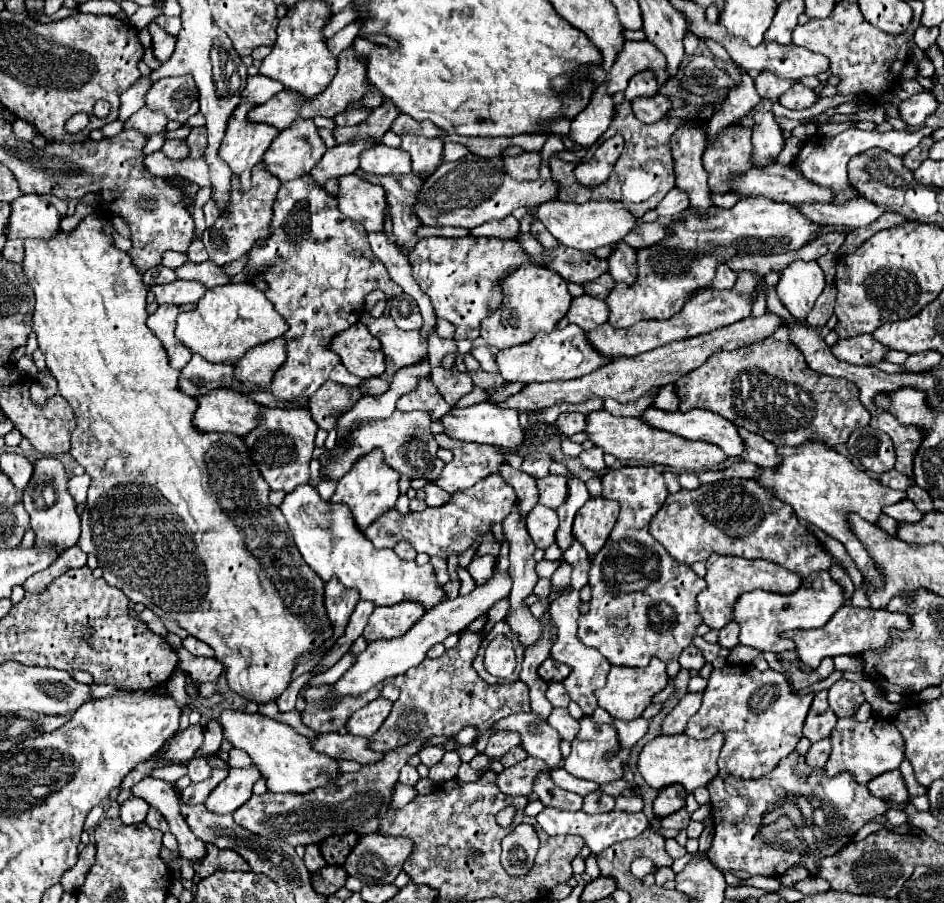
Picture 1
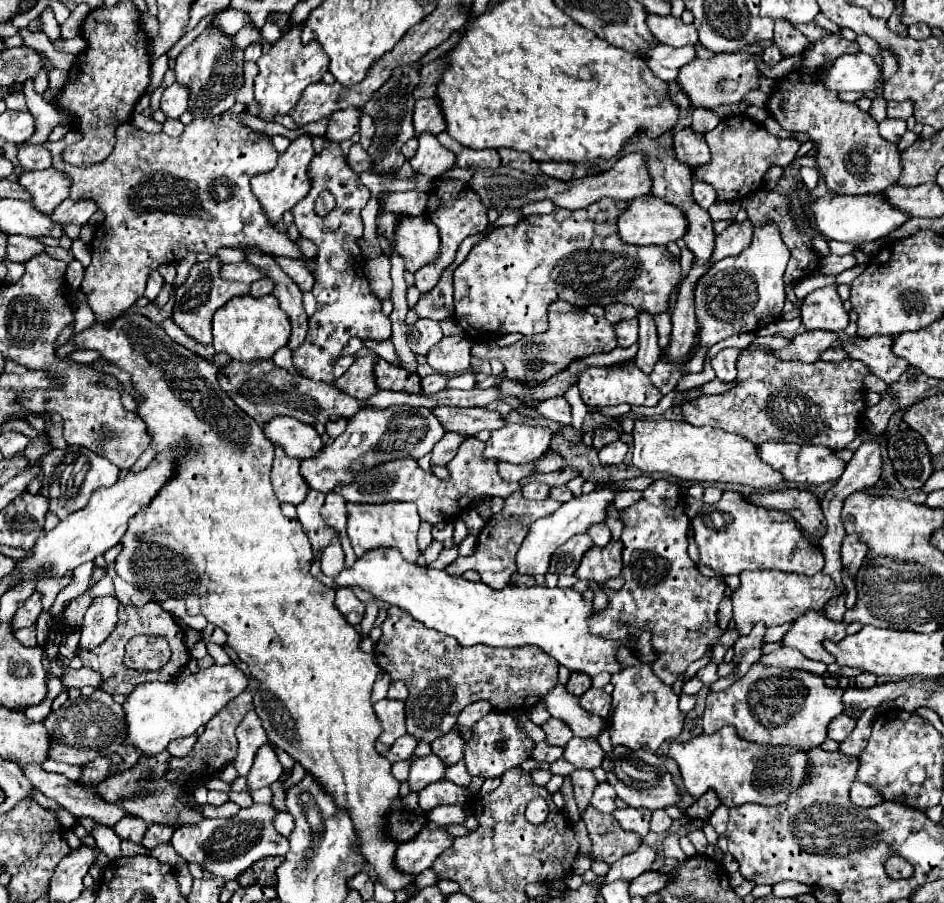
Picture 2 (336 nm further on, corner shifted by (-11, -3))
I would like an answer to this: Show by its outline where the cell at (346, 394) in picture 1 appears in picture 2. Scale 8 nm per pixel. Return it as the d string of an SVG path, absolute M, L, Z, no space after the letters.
M366 355L358 357L350 369L336 381L336 387L350 397L356 397L358 401L366 401L372 397L372 393L378 391L376 377L374 377L374 365L378 361L378 355Z

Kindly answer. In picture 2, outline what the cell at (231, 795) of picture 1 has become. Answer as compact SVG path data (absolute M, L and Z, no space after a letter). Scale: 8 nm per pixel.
M266 743L258 749L254 757L254 765L248 773L248 787L250 789L260 789L260 787L270 787L278 777L282 775L282 765L278 761L276 751Z

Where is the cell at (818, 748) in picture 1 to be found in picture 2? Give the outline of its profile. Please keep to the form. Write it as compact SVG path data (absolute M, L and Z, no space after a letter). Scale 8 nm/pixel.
M866 709L864 715L860 717L860 721L856 723L856 729L840 743L840 751L846 755L860 755L862 749L868 743L870 737L870 729L872 729L872 721L876 717L876 709Z

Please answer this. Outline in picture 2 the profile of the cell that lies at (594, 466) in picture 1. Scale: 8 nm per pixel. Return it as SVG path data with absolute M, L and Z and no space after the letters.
M614 441L614 443L606 445L606 447L598 453L598 457L600 457L600 461L602 461L604 465L618 465L618 463L624 461L626 451L628 451L626 443L622 443L622 441Z

